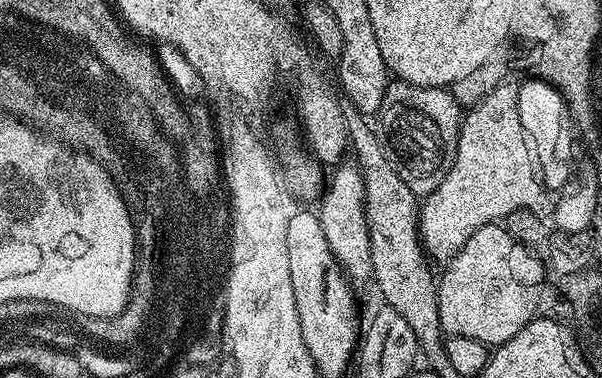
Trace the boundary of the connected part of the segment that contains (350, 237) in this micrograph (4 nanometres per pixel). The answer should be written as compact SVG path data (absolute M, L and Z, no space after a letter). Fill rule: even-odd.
M342 161L332 178L328 179L326 188L320 197L320 208L317 208L322 232L329 244L334 258L354 285L367 283L372 279L372 260L370 252L370 236L365 215L365 184L363 173L354 161Z

